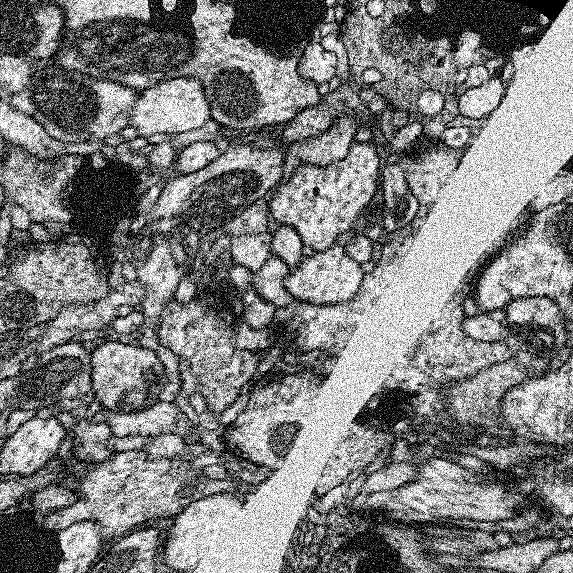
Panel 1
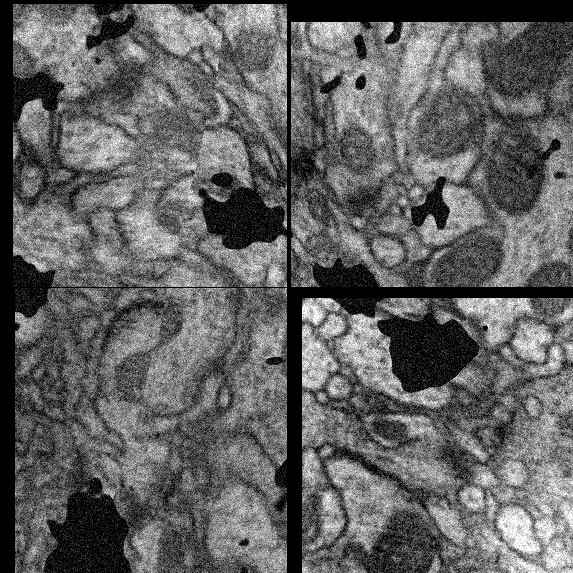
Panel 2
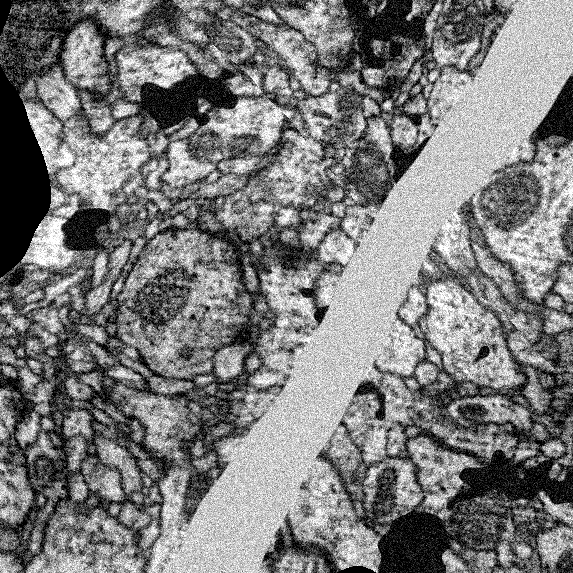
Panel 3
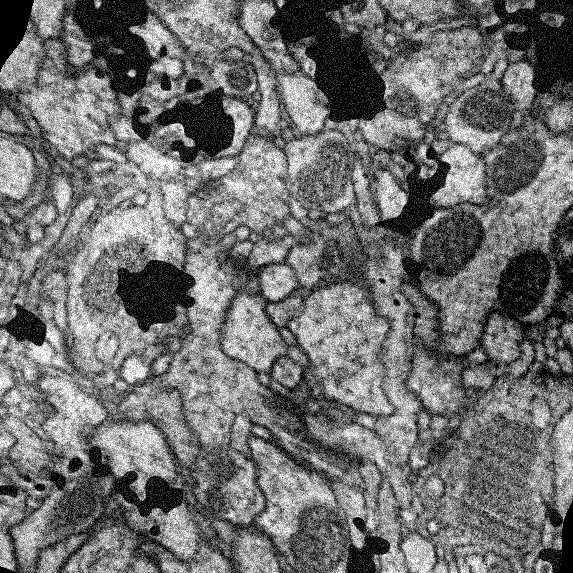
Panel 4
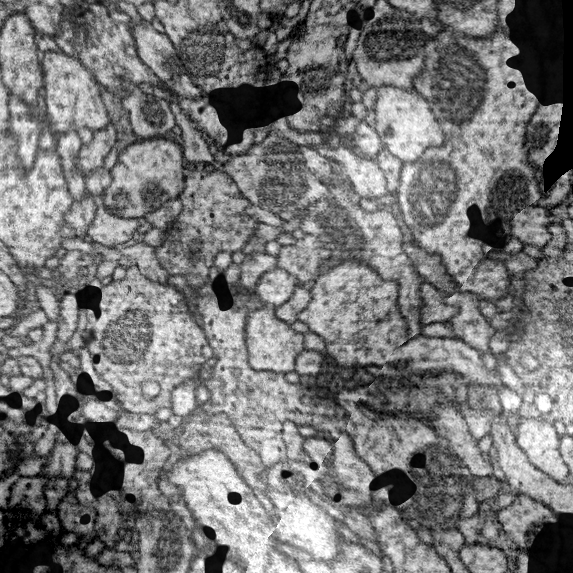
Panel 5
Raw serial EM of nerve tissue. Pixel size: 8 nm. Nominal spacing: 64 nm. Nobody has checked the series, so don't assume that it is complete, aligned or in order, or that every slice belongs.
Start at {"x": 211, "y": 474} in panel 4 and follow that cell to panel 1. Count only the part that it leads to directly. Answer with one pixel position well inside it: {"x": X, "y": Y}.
{"x": 537, "y": 325}

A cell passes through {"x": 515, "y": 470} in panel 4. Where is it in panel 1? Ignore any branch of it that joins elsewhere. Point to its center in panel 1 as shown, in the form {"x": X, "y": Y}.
{"x": 414, "y": 47}

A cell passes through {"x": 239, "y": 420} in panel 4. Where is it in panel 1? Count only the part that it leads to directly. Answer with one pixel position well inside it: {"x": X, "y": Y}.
{"x": 487, "y": 326}

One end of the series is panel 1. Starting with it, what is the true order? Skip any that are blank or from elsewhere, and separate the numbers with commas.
1, 2, 3, 5, 4

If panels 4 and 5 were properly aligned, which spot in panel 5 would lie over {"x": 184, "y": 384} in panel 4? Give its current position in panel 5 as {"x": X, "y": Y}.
{"x": 230, "y": 406}

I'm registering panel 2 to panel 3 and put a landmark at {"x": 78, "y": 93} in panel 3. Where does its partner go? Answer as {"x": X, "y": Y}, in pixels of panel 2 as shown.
{"x": 21, "y": 146}

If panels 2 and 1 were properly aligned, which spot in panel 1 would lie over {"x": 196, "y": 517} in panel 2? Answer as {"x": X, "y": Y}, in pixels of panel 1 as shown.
{"x": 537, "y": 453}

